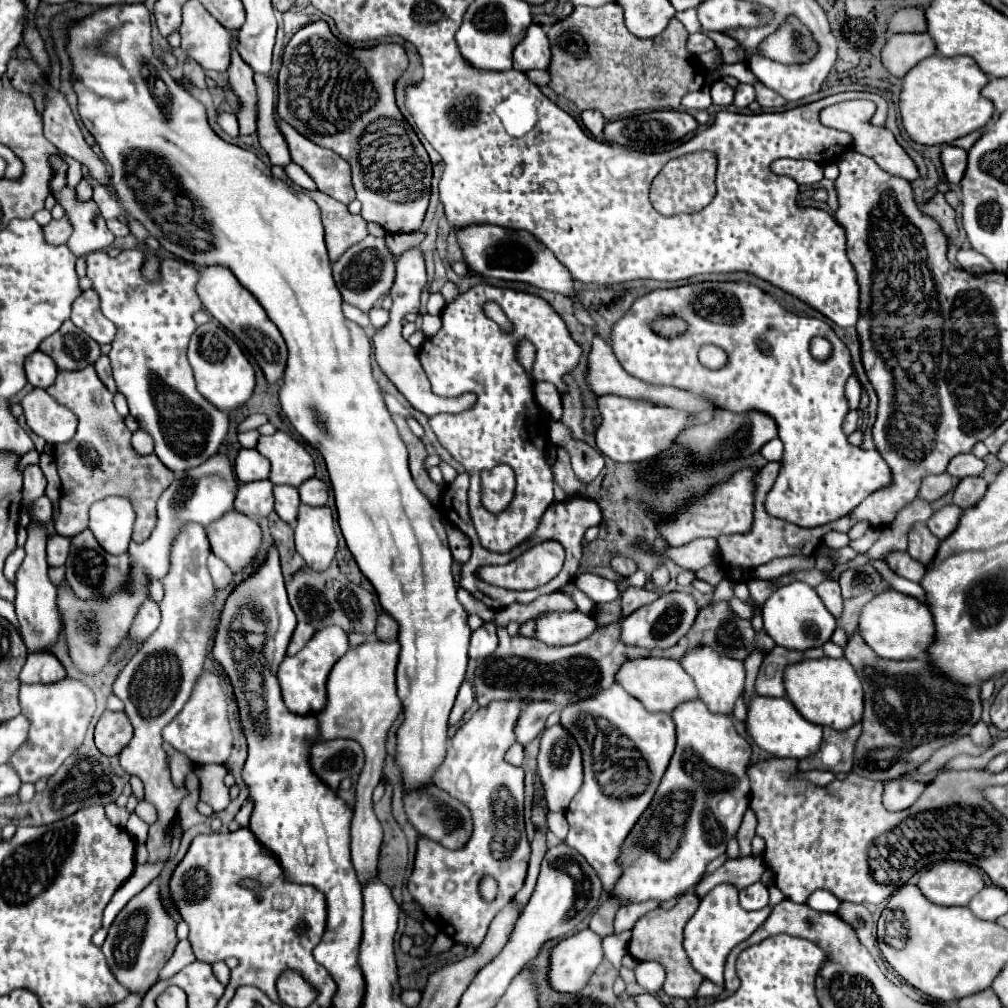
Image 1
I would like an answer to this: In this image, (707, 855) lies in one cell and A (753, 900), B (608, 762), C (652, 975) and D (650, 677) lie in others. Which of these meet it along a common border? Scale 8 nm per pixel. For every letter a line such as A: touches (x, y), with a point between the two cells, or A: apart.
A: apart
B: touches (647, 805)
C: apart
D: touches (683, 702)

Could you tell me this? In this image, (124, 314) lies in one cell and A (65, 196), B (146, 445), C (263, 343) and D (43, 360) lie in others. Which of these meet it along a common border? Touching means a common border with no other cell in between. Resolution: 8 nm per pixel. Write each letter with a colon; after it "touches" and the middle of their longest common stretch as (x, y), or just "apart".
A: touches (94, 251)
B: touches (151, 438)
C: touches (197, 291)
D: apart

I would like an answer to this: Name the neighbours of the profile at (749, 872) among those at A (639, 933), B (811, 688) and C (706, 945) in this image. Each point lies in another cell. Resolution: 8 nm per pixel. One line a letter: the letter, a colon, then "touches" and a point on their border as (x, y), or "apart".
A: touches (696, 895)
B: apart
C: touches (721, 883)

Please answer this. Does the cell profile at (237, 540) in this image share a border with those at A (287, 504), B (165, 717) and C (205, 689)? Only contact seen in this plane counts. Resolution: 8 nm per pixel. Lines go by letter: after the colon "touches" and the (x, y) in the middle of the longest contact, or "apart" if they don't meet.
A: apart
B: touches (208, 540)
C: apart

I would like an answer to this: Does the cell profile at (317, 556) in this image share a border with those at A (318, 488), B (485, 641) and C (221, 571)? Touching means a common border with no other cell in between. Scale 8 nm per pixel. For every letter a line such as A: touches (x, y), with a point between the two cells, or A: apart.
A: touches (313, 505)
B: apart
C: apart

